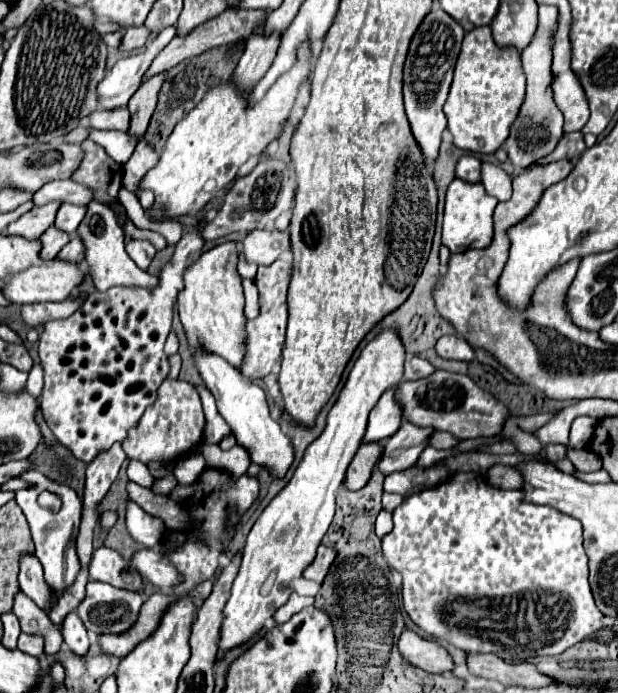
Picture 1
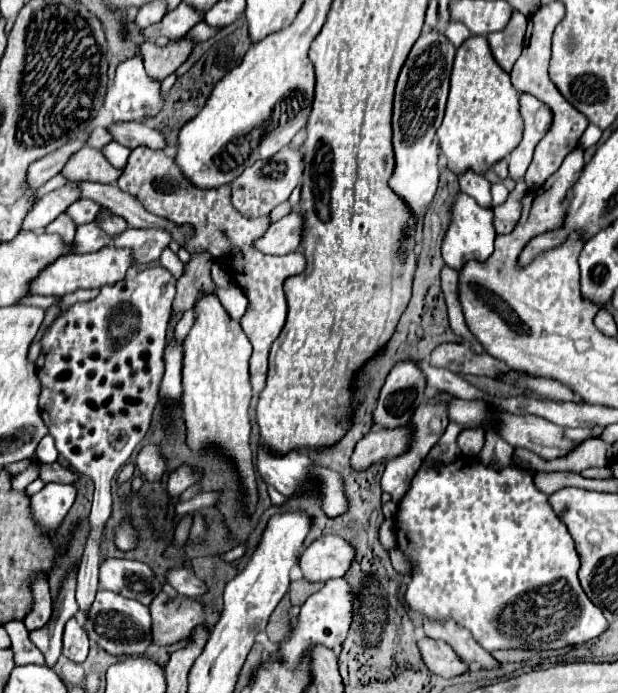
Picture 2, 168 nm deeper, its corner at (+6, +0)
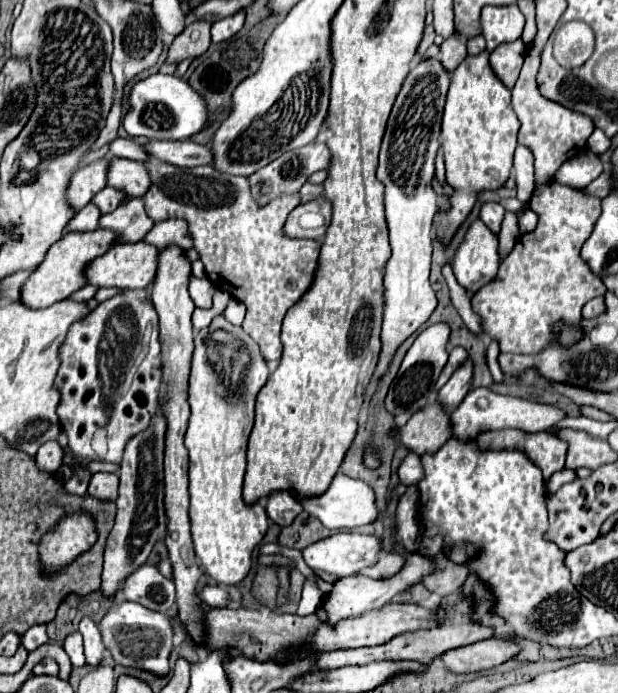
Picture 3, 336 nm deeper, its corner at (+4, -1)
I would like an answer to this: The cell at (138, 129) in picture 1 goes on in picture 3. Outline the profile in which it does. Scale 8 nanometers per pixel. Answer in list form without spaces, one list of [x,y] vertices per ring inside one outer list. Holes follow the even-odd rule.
[[[192,21],[172,41],[168,55],[166,55],[166,65],[180,63],[184,59],[196,59],[206,53],[208,45],[210,45],[210,23],[208,21]]]

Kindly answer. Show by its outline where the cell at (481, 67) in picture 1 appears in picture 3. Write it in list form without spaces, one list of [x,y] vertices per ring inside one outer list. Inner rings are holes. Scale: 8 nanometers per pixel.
[[[488,51],[468,55],[450,77],[450,91],[442,117],[442,149],[446,161],[446,181],[456,189],[450,197],[450,213],[436,215],[434,231],[444,243],[456,233],[470,213],[476,193],[482,189],[498,189],[508,179],[512,155],[518,145],[518,117],[510,105],[510,89],[494,75],[488,63]]]

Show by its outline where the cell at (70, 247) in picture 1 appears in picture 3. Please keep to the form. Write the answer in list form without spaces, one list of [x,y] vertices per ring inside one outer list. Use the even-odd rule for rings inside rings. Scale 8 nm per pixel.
[[[134,197],[130,199],[130,203],[100,217],[100,229],[114,231],[120,243],[142,241],[142,237],[152,229],[152,225],[154,221],[146,215],[140,197]]]

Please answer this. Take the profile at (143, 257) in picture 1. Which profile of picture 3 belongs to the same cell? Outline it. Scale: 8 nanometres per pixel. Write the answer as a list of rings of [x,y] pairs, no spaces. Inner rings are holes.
[[[168,219],[166,225],[160,225],[160,229],[150,229],[142,241],[158,247],[158,251],[164,251],[170,245],[178,245],[184,249],[192,247],[192,239],[186,231],[186,221],[182,219]]]

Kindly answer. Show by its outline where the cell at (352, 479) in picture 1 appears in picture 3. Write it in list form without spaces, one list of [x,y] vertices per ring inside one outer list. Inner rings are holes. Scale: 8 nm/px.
[[[430,401],[422,411],[412,415],[406,425],[394,427],[392,435],[410,453],[436,453],[450,439],[450,417],[438,401]]]

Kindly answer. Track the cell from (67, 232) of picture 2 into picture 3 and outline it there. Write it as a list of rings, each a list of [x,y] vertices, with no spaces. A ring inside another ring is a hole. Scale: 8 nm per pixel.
[[[88,203],[74,215],[74,219],[70,219],[66,231],[94,231],[98,229],[98,219],[100,219],[100,211],[92,203]]]

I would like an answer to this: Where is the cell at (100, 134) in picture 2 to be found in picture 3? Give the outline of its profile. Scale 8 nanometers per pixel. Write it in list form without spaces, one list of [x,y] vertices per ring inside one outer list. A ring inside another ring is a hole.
[[[130,137],[114,139],[110,143],[110,153],[116,155],[116,157],[128,157],[128,159],[134,159],[134,161],[144,161],[146,159],[146,151],[142,151],[142,145],[136,143]]]

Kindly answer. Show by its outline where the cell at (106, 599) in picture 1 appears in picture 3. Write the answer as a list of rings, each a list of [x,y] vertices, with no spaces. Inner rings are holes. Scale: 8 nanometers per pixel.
[[[114,601],[100,621],[100,633],[106,649],[112,653],[112,659],[118,665],[146,669],[160,677],[170,671],[168,655],[172,651],[172,627],[168,615],[150,611],[138,603]]]

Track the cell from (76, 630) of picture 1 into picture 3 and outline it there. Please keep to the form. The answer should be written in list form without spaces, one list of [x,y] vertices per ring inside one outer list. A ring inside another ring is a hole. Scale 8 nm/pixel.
[[[74,631],[64,639],[64,651],[68,653],[74,667],[82,667],[84,661],[84,649],[82,649],[82,633]]]

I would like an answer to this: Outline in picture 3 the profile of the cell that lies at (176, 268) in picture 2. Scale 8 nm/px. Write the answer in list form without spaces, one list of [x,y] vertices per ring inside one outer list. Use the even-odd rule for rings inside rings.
[[[190,275],[190,297],[192,301],[198,305],[198,307],[204,307],[208,309],[212,305],[212,295],[214,295],[216,287],[204,277],[204,279],[198,279],[194,275]]]

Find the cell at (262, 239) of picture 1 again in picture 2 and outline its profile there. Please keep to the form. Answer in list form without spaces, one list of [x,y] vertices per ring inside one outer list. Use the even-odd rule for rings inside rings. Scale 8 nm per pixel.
[[[290,212],[282,220],[272,222],[264,238],[256,242],[256,248],[264,254],[288,254],[298,250],[304,230],[304,218],[300,216],[300,212]]]

